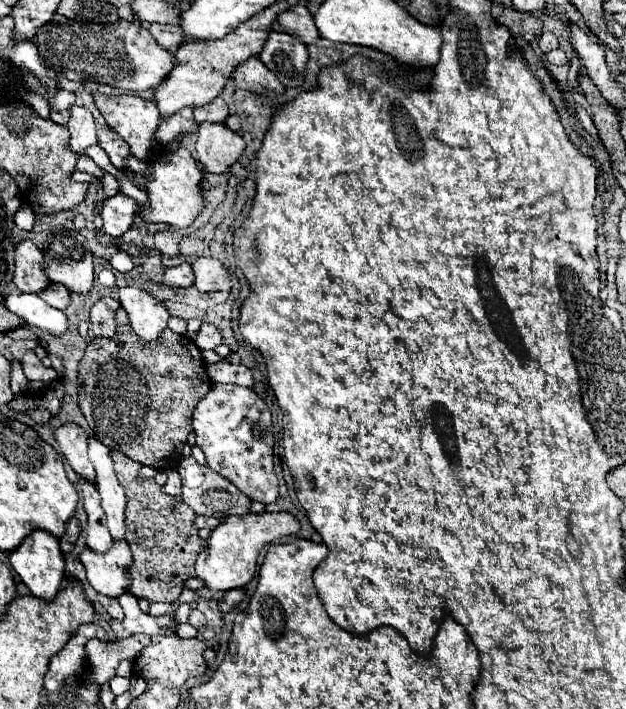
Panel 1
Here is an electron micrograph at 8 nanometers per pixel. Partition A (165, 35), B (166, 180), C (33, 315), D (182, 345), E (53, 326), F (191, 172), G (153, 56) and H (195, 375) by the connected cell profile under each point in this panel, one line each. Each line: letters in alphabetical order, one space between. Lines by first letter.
A
B F
C E
D H
G

